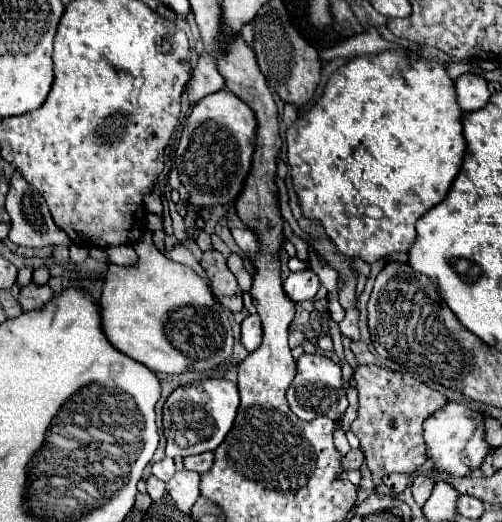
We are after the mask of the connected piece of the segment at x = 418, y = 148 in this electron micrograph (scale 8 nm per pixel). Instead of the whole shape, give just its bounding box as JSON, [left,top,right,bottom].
[286,50,464,264]

